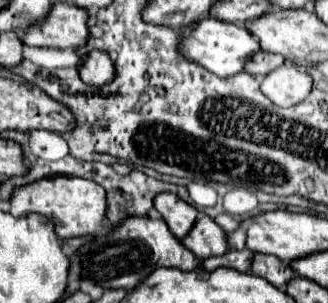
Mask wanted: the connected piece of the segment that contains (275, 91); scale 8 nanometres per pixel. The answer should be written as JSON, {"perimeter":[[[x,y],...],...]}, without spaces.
{"perimeter":[[[280,66],[262,78],[262,92],[280,108],[300,104],[312,90],[312,78],[308,72],[294,66]]]}

